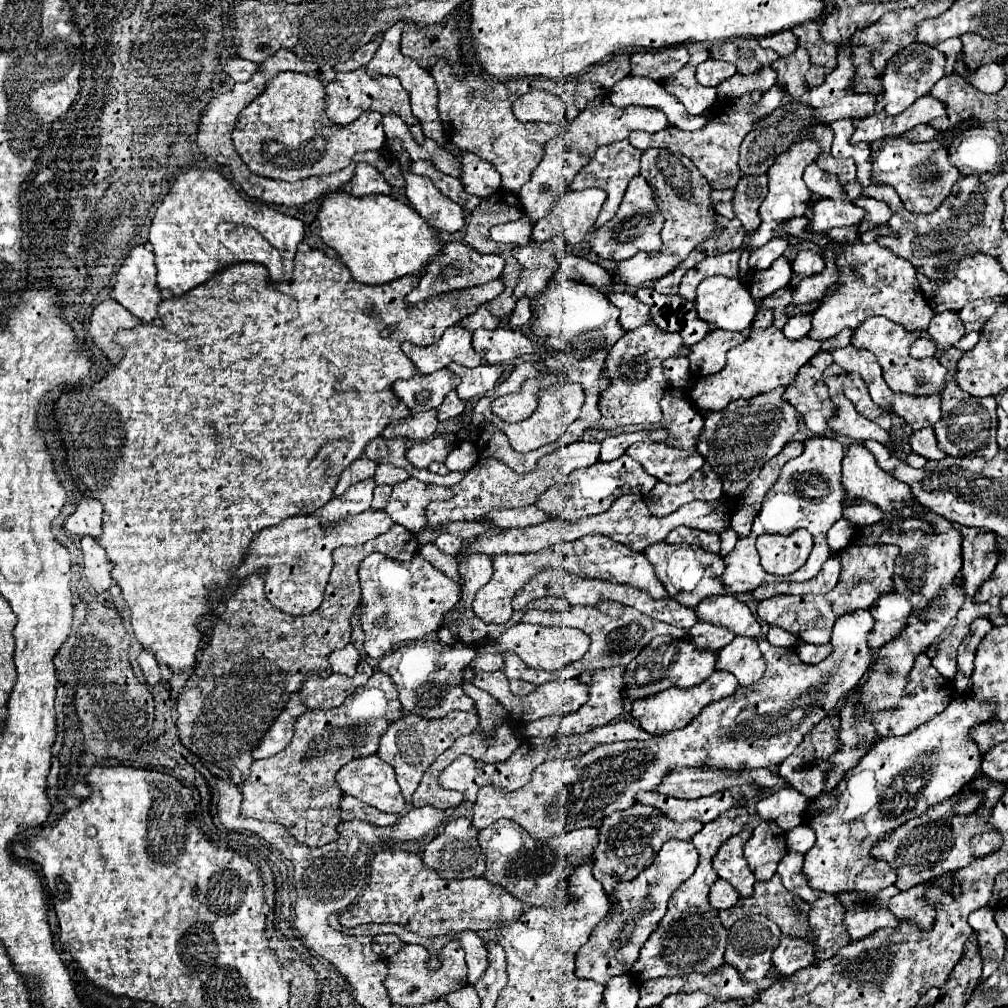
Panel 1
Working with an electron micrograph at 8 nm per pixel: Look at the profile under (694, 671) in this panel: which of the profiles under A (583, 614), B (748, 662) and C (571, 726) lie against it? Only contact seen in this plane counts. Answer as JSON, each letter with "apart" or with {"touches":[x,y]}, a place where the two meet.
{"A":{"touches":[651,641]},"B":{"touches":[715,660]},"C":{"touches":[623,687]}}

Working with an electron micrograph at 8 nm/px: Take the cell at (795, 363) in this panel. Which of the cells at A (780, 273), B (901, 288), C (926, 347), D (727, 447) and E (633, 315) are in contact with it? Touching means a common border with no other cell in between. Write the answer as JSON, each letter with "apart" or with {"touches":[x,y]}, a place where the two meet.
{"A":"apart","B":{"touches":[814,338]},"C":"apart","D":{"touches":[744,398]},"E":"apart"}

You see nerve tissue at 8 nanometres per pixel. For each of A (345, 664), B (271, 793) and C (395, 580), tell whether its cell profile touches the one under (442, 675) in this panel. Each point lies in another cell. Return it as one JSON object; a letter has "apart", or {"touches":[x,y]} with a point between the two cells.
{"A":"apart","B":{"touches":[396,687]},"C":{"touches":[401,644]}}

